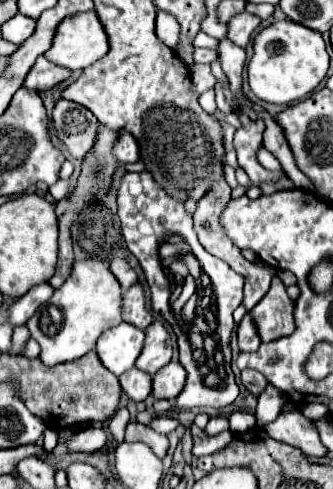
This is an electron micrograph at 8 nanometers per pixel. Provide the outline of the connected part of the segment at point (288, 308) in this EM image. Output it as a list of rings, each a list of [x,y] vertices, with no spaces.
[[[274,275],[270,291],[250,311],[260,339],[268,343],[278,337],[290,335],[294,331],[292,311],[294,311],[294,301],[288,297],[286,287],[280,281],[280,277]]]

